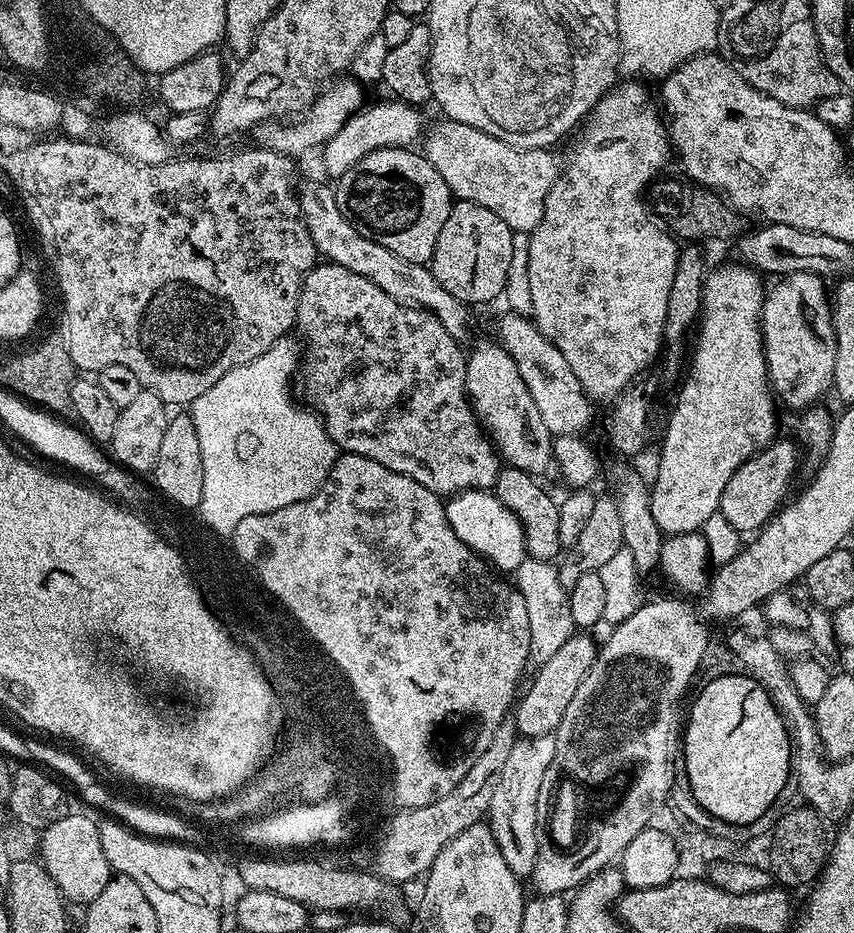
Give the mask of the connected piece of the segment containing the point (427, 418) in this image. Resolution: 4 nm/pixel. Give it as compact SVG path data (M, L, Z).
M320 262L304 276L300 287L294 328L297 333L300 331L299 339L302 341L305 396L303 399L315 409L320 419L323 420L324 429L330 434L330 438L336 443L336 447L341 453L362 458L374 458L374 462L382 462L382 466L386 466L390 470L398 470L398 474L406 474L406 478L414 478L414 482L422 482L422 486L426 486L426 490L444 498L451 497L457 492L488 490L495 485L502 467L502 460L492 441L480 427L480 421L476 419L476 414L472 411L472 403L468 401L468 391L466 390L468 357L465 349L460 349L461 341L452 337L450 330L446 330L446 326L442 326L442 322L438 322L436 315L425 308L399 304L397 300L390 298L390 294L386 294L386 290L374 286L374 282L370 282L370 278L362 278L362 274L354 274L354 270L346 270L346 266Z

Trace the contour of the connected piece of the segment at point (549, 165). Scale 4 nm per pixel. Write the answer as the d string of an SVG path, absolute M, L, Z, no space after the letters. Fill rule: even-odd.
M440 118L440 121L430 127L422 136L422 154L430 162L430 166L434 166L434 170L438 170L438 174L442 174L442 182L446 182L446 186L451 190L456 200L465 200L466 202L478 202L478 206L486 206L486 210L494 210L494 214L498 214L498 218L502 218L502 222L506 222L506 226L512 228L516 234L531 234L538 226L538 222L542 222L542 210L544 209L544 199L546 194L554 186L554 182L560 177L562 171L561 161L556 161L555 151L546 148L516 148L513 144L502 142L498 138L494 138L490 134L486 134L482 130L478 130L474 126L466 126L462 122L454 122L447 118Z

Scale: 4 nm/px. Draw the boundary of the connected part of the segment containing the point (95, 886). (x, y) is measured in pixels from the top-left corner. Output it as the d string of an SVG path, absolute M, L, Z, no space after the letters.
M69 814L43 829L41 836L44 837L40 840L39 859L65 901L72 903L73 900L80 906L87 906L91 900L98 898L98 894L102 894L102 889L106 887L106 882L112 879L114 873L106 862L106 854L102 854L97 821L95 819L92 821L88 816Z

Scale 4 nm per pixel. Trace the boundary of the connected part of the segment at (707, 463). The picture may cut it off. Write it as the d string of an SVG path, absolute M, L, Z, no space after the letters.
M739 262L724 264L721 268L714 269L713 272L711 269L704 277L704 293L700 299L702 307L698 317L698 331L695 333L695 336L697 335L696 349L690 352L692 373L688 377L686 377L687 375L683 377L683 380L685 379L684 385L681 386L680 393L676 396L676 405L673 406L672 413L668 416L668 429L664 432L664 445L660 448L660 465L656 468L656 481L651 481L650 484L654 522L658 522L660 531L668 536L701 531L702 525L709 518L719 513L722 490L726 490L726 482L730 482L730 474L734 474L734 470L738 470L738 466L742 466L745 458L762 451L773 440L777 439L776 408L778 409L778 401L773 393L772 385L768 383L768 367L764 357L764 339L760 329L760 312L764 309L766 284L764 288L764 284L760 280L763 280L761 273L757 272L755 268L749 268L748 265Z

